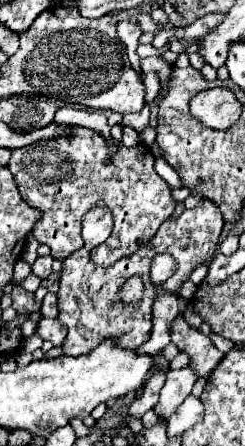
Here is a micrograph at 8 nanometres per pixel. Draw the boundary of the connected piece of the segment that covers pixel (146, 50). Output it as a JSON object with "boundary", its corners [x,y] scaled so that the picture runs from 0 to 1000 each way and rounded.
{"boundary":[[[682,94],[661,108],[649,110],[629,108],[620,99],[604,101],[571,99],[559,108],[559,119],[567,128],[584,132],[608,126],[633,126],[633,123],[657,126],[669,117],[690,112],[690,108],[694,108],[690,94]]]}

